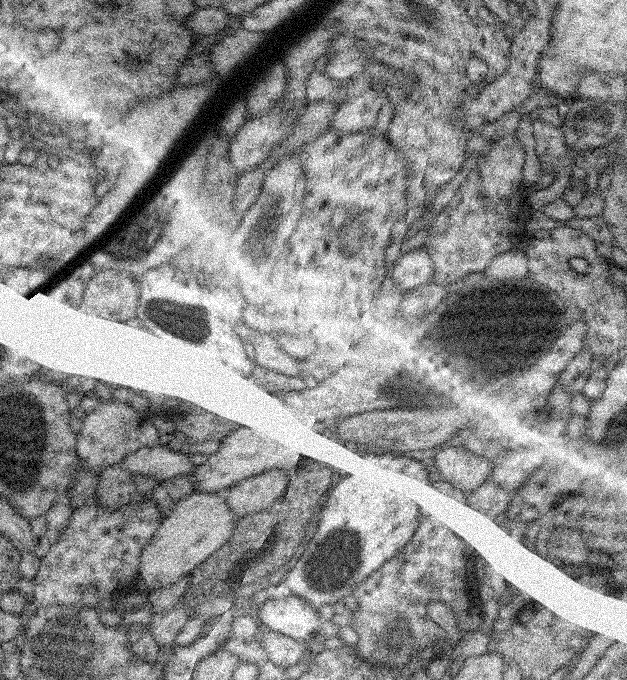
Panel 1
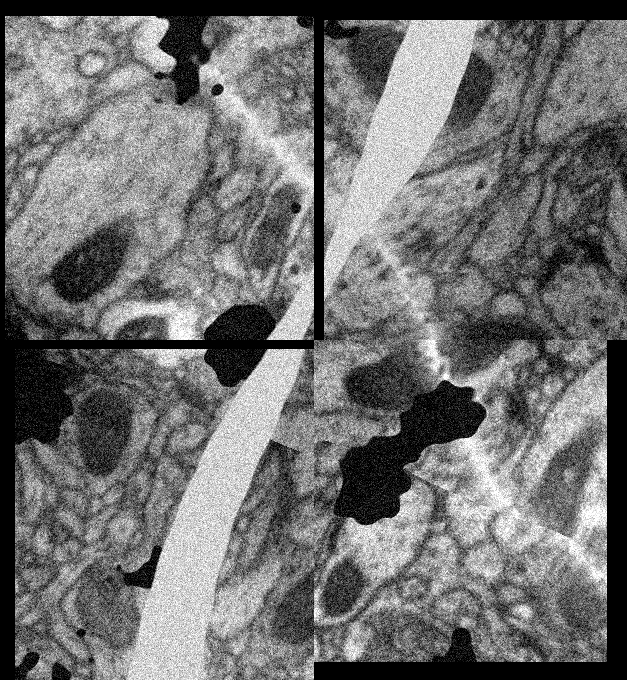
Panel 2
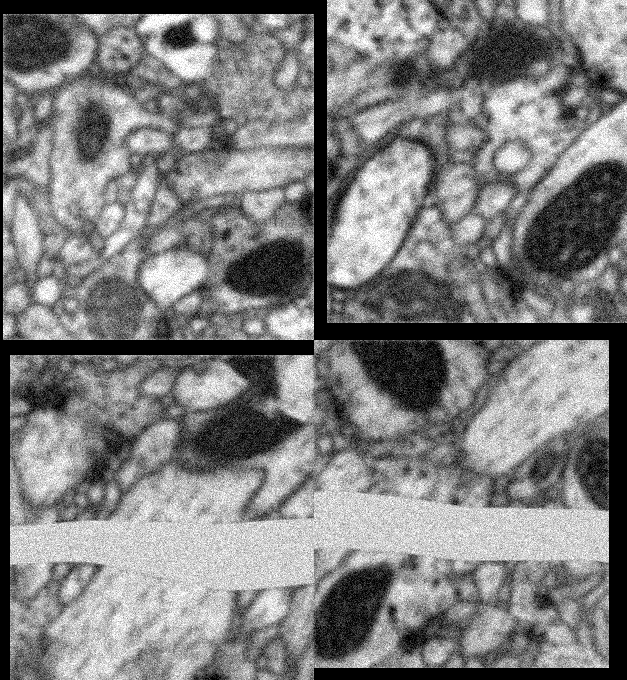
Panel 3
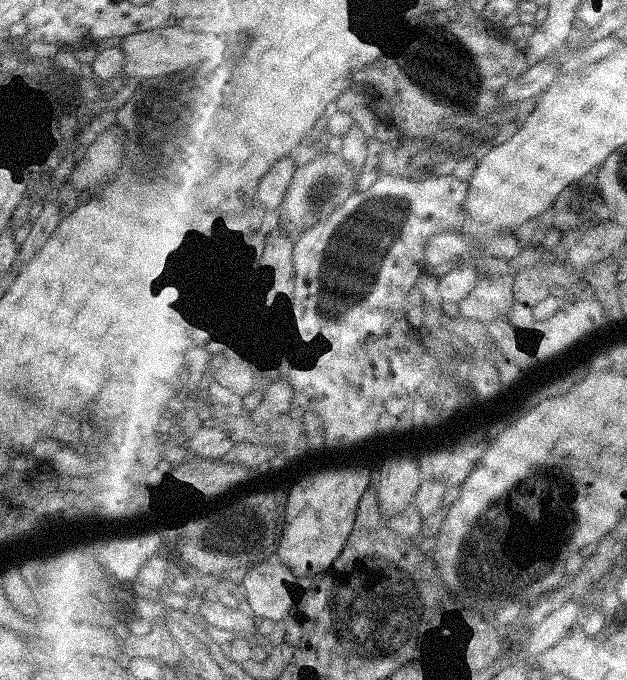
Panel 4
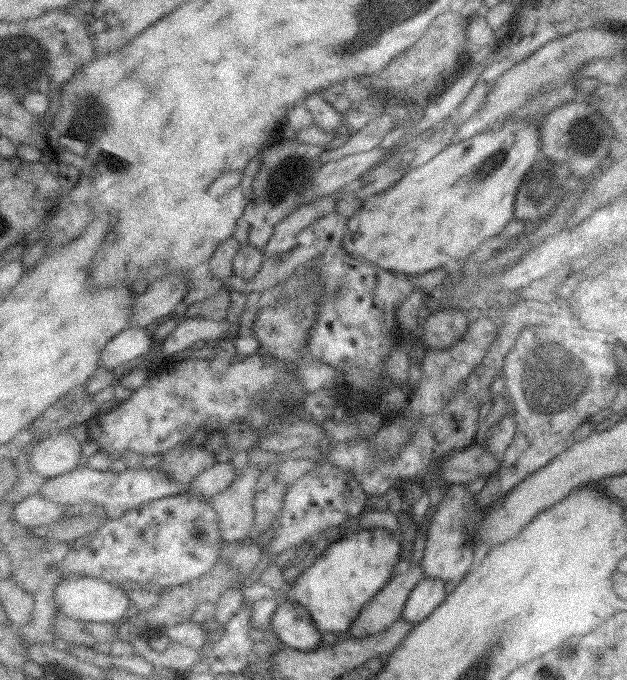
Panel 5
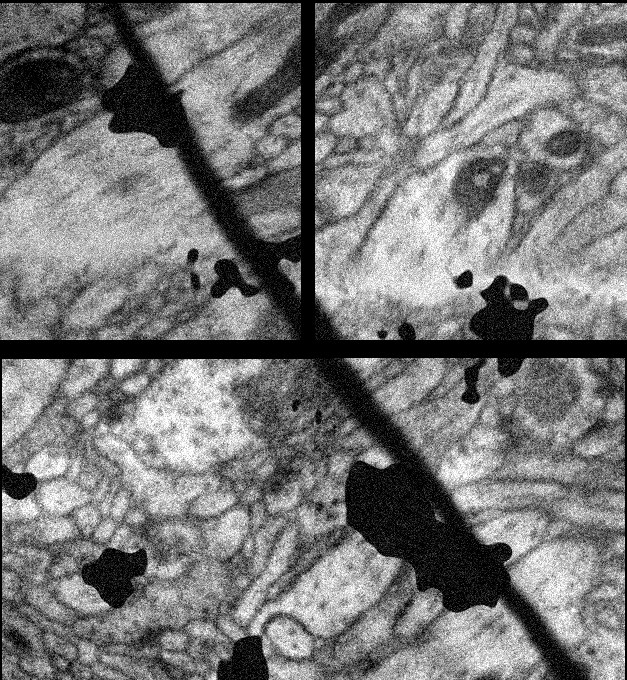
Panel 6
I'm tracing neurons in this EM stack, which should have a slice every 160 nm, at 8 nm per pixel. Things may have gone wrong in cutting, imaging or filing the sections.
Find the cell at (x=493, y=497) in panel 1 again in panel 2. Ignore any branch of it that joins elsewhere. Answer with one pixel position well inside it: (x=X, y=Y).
(x=485, y=563)

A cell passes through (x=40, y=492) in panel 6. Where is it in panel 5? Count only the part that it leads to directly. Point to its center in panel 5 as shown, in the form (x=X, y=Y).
(x=121, y=493)

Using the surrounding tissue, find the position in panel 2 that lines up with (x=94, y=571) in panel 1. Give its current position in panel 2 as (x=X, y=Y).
(x=141, y=543)

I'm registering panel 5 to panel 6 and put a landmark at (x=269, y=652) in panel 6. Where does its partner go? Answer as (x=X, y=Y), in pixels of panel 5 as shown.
(x=272, y=641)

